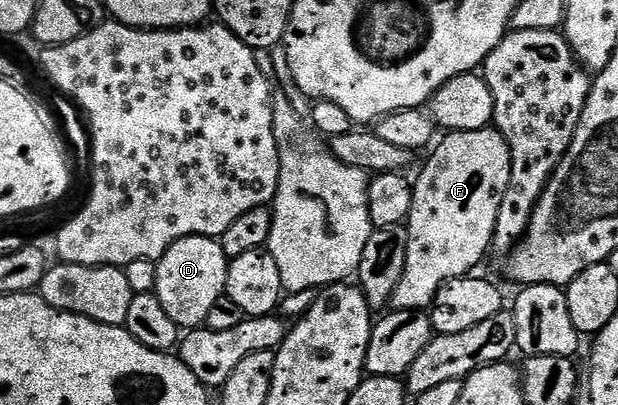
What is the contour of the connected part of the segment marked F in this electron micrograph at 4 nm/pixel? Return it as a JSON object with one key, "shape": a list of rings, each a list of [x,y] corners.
{"shape":[[[487,128],[484,130],[455,130],[445,135],[446,139],[442,143],[439,141],[437,145],[429,151],[430,159],[422,166],[422,171],[418,174],[418,179],[413,179],[414,195],[412,196],[412,208],[410,216],[405,223],[406,235],[408,236],[408,256],[404,264],[404,276],[400,280],[400,284],[394,290],[394,294],[390,298],[390,306],[394,310],[420,310],[425,311],[434,305],[434,297],[438,294],[438,289],[446,282],[451,282],[453,278],[464,278],[471,273],[473,266],[478,266],[485,256],[486,250],[491,249],[494,240],[494,229],[496,228],[496,216],[500,212],[500,200],[504,200],[504,192],[508,188],[508,180],[510,179],[510,149],[504,140],[504,136],[496,129]]]}

